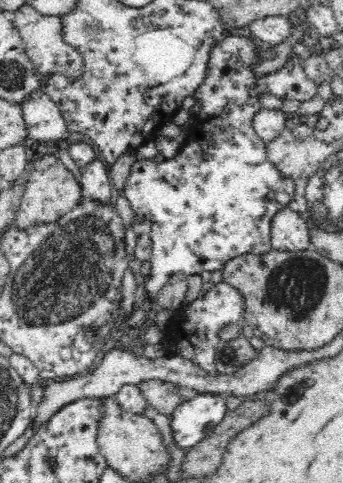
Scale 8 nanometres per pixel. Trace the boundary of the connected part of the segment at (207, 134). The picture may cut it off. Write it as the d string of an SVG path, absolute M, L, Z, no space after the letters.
M227 35L224 37L218 46L215 46L212 51L212 60L210 61L210 74L206 79L206 82L199 88L199 91L194 95L194 98L202 102L203 110L199 115L194 116L194 122L187 132L188 137L183 144L182 149L170 159L167 159L162 162L155 162L153 159L139 158L133 166L131 166L131 172L129 178L125 182L123 188L123 196L129 201L131 208L135 215L142 216L149 220L151 223L150 230L148 235L151 239L151 256L148 258L151 263L151 272L150 275L147 275L143 279L143 292L145 299L140 307L145 314L148 314L143 318L143 329L149 329L154 323L157 317L151 316L152 310L159 310L156 305L157 294L160 292L160 288L165 285L168 278L173 273L186 273L190 274L200 274L203 270L208 270L209 272L213 270L219 270L228 260L235 258L240 254L247 253L262 253L267 252L272 249L270 245L270 222L272 221L273 215L282 208L293 205L293 198L295 196L295 183L291 181L290 178L287 178L277 167L266 157L266 145L265 141L255 133L253 129L253 118L257 115L257 112L261 110L261 106L258 102L258 96L261 93L272 93L276 95L283 101L285 100L295 100L303 103L309 101L318 95L318 86L315 85L315 82L311 81L305 73L303 73L303 67L301 67L301 57L299 54L289 54L287 57L287 64L283 70L278 70L274 74L257 78L253 77L251 73L251 66L259 64L255 57L255 53L258 50L262 50L263 47L260 46L257 48L255 42L247 39L246 37L239 37L234 35Z

